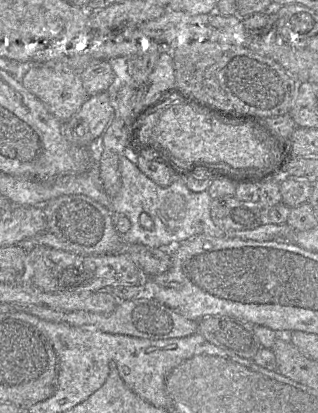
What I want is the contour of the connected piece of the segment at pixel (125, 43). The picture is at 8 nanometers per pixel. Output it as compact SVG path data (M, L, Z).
M131 29L116 34L94 34L86 52L93 61L114 61L117 58L129 58L145 53L152 40Z

